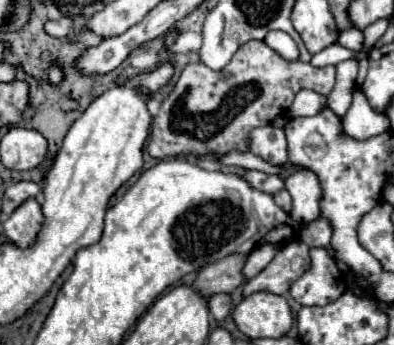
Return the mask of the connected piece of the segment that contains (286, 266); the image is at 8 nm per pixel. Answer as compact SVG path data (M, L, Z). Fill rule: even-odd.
M291 241L281 247L275 259L253 279L249 279L243 287L243 295L251 295L257 291L267 291L273 295L285 295L289 287L311 267L309 247L303 241Z

